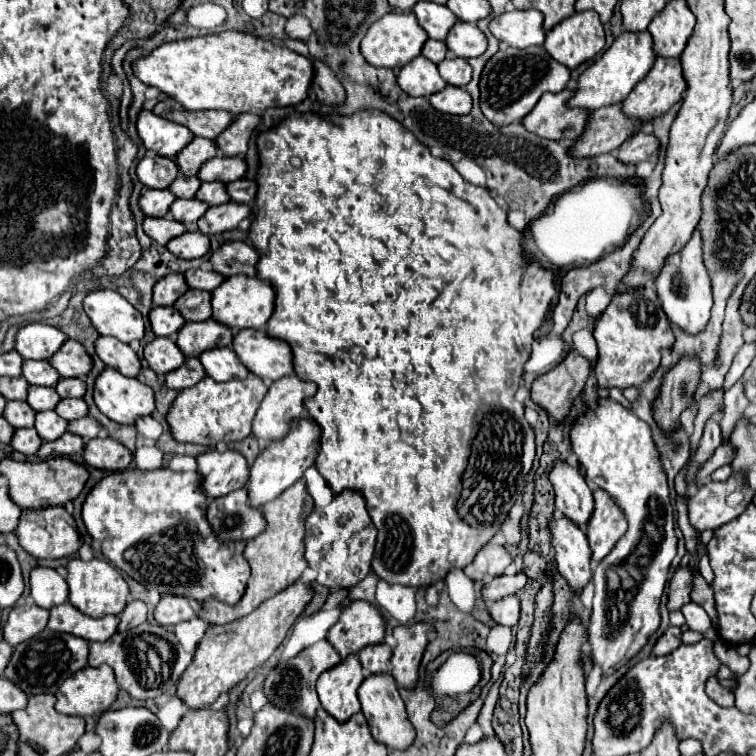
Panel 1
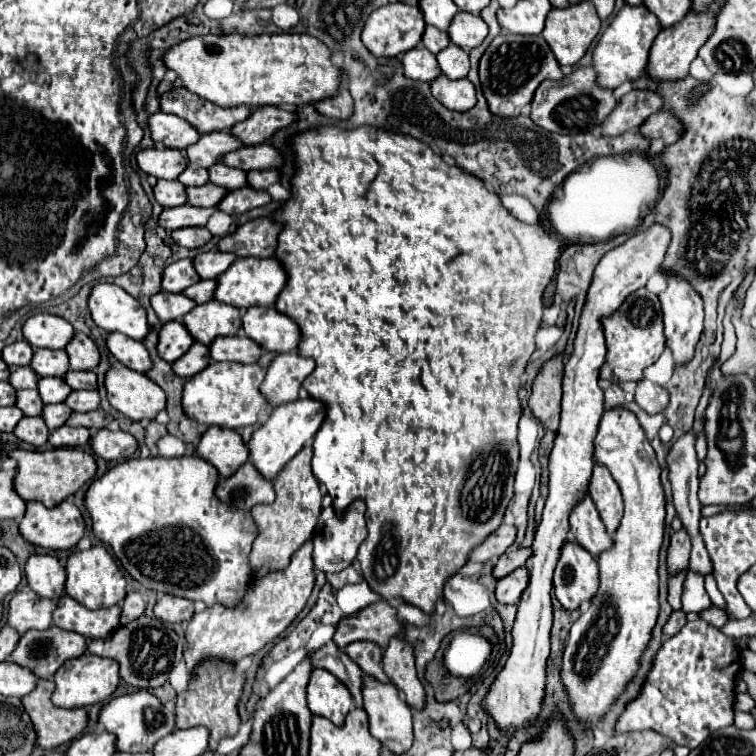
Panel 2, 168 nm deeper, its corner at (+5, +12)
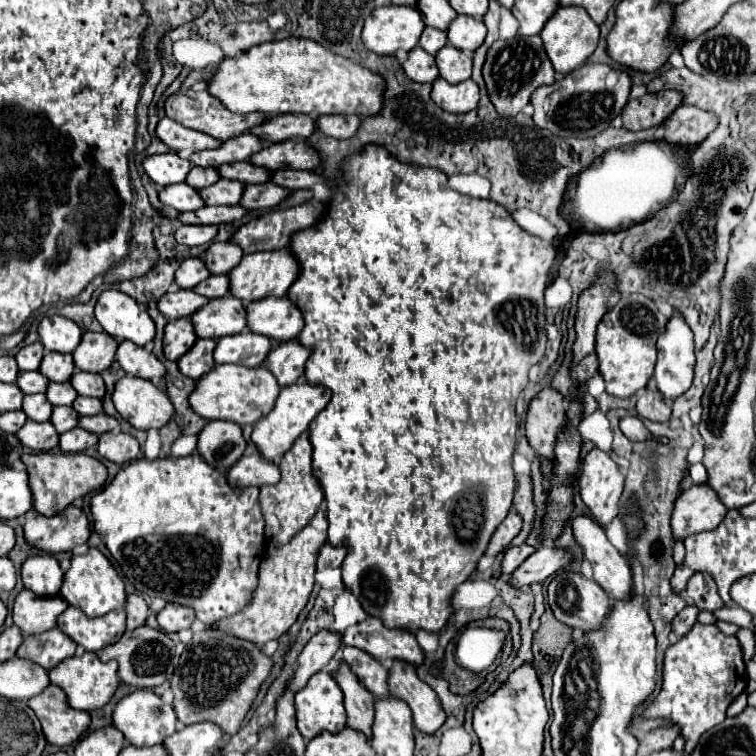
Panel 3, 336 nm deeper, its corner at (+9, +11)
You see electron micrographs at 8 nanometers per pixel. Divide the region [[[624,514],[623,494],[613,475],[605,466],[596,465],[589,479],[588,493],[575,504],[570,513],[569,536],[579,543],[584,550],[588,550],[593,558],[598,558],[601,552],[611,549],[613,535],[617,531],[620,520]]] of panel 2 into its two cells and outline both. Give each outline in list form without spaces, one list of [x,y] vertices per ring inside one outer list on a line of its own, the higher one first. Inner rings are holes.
[[[596,465],[593,468],[588,493],[599,511],[607,534],[613,536],[624,514],[624,501],[618,484],[605,466]]]
[[[589,493],[582,496],[571,510],[569,524],[569,536],[577,540],[584,550],[588,550],[593,558],[596,559],[601,552],[611,549],[613,536],[607,534]]]

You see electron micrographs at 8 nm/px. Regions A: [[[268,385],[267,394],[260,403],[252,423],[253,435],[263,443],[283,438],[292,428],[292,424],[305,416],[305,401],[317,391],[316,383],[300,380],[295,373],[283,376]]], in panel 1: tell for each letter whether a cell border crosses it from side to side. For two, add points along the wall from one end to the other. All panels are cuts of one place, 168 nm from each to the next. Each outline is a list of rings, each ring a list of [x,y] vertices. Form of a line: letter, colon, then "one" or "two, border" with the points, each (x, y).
A: one

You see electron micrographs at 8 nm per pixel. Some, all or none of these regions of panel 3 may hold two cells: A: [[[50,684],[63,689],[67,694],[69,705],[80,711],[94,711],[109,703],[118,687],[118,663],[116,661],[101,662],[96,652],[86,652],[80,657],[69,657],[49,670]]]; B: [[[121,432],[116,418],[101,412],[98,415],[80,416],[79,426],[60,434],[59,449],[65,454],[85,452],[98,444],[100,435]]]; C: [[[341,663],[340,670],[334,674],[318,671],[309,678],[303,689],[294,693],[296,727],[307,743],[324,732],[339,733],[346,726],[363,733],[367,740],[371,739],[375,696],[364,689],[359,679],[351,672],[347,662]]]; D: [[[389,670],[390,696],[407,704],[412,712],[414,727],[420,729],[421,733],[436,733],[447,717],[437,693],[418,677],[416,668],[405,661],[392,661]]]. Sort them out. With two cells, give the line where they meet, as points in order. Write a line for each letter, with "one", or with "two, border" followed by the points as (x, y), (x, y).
A: one
B: two, border (78, 427), (81, 426), (98, 436)
C: two, border (332, 674), (332, 677), (342, 691), (346, 725)
D: one

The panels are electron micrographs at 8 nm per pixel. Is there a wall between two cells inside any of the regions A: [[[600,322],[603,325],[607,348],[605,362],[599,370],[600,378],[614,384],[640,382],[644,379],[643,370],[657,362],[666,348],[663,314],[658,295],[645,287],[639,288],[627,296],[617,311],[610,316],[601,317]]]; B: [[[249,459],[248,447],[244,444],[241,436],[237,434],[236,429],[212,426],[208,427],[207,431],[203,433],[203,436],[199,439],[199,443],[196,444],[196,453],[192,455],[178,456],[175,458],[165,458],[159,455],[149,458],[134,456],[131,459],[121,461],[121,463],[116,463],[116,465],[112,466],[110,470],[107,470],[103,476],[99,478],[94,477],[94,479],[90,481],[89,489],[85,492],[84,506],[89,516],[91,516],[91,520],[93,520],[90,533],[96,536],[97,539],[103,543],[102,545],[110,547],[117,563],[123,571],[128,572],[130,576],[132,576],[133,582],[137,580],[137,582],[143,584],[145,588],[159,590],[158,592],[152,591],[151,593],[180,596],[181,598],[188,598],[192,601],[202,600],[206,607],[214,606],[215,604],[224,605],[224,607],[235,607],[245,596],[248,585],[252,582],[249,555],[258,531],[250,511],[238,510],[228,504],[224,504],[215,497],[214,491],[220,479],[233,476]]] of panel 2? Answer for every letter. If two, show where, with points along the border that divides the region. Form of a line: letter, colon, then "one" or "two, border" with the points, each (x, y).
A: one
B: two, border (195, 454), (205, 459), (216, 470), (220, 478)

